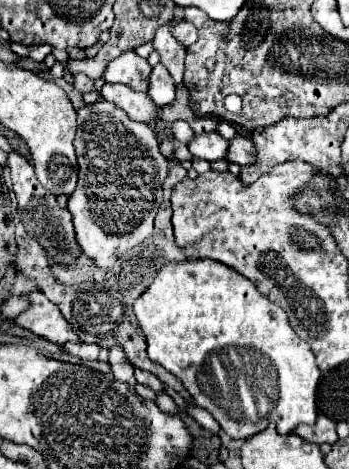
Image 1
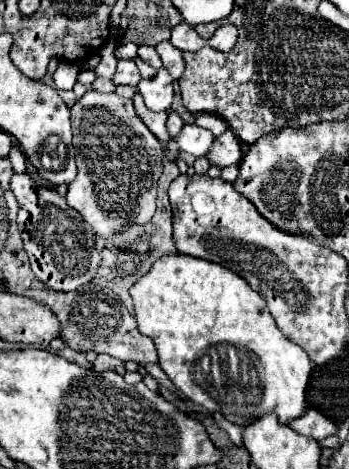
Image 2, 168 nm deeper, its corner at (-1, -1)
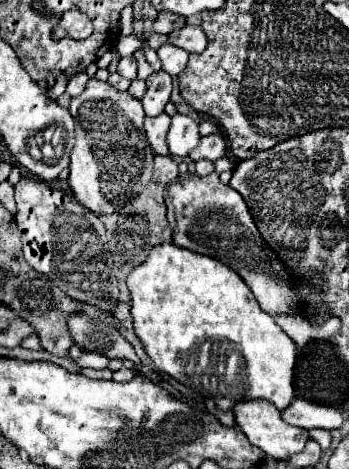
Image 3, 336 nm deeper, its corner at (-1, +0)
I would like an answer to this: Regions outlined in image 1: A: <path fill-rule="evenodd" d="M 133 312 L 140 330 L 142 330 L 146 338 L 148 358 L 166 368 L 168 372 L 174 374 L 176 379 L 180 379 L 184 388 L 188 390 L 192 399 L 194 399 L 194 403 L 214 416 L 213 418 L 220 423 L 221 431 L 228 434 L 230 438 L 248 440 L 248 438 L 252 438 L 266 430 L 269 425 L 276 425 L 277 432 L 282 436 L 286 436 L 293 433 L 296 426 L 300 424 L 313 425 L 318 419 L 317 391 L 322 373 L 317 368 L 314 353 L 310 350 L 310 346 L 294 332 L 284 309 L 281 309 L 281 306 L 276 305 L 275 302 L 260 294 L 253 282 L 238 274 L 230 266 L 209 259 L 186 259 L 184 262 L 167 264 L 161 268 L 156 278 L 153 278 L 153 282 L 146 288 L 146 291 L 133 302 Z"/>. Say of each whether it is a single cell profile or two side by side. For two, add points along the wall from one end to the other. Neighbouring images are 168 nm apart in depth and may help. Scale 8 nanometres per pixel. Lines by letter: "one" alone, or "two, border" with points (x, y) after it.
A: one

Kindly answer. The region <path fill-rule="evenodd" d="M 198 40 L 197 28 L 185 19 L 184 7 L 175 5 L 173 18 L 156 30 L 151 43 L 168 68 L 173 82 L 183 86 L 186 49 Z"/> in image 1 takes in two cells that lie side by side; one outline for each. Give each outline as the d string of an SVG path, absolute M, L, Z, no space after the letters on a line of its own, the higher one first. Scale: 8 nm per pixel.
M175 5L171 21L168 21L167 25L160 26L151 40L154 51L161 58L161 64L168 68L173 82L177 86L183 86L186 49L174 38L172 29L174 29L176 24L182 22L182 20L185 20L184 7Z
M186 19L174 26L172 34L185 49L188 49L189 46L192 46L198 40L197 28Z

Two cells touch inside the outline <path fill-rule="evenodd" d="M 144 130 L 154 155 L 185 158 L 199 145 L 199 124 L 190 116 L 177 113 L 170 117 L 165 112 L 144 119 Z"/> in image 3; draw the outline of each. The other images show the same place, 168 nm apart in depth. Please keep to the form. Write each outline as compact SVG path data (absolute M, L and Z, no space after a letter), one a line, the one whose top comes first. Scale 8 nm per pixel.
M162 112L157 116L147 116L144 119L144 130L154 155L170 155L167 144L167 133L170 128L171 117Z
M177 113L171 117L167 133L167 144L170 155L185 158L199 145L201 140L199 124L190 116Z

